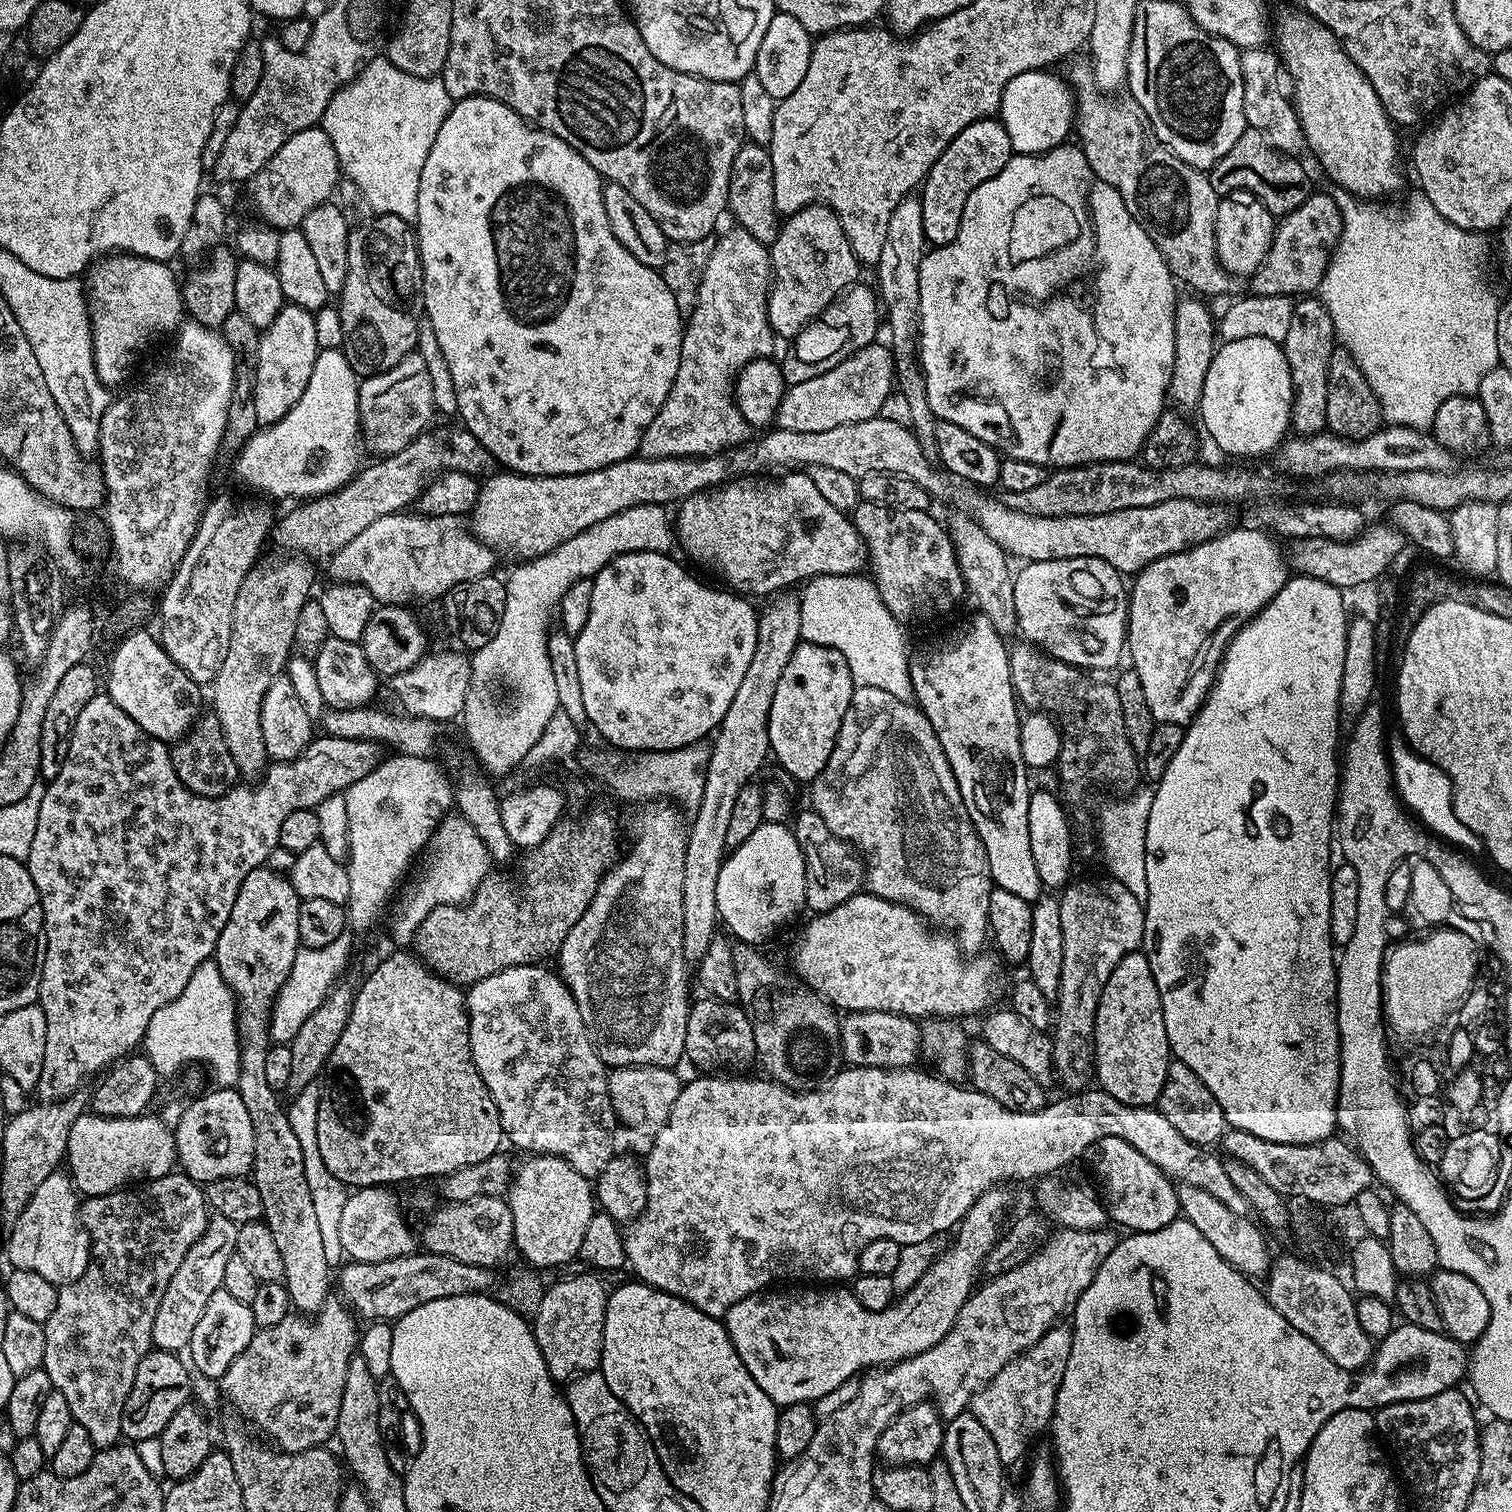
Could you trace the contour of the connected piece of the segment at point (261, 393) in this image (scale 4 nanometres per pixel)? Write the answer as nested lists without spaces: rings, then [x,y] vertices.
[[[285,303],[278,318],[274,318],[274,322],[270,322],[270,326],[261,331],[254,369],[254,414],[257,425],[267,426],[290,414],[294,402],[298,402],[298,398],[302,398],[302,393],[306,391],[306,382],[310,382],[316,354],[321,349],[315,320],[315,315],[302,306]]]

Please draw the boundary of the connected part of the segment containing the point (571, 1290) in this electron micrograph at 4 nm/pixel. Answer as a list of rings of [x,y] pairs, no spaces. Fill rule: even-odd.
[[[599,1275],[569,1276],[549,1287],[531,1321],[532,1333],[553,1380],[571,1382],[600,1366],[609,1289]]]

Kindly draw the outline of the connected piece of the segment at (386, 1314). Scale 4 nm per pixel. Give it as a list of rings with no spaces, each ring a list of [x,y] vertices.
[[[413,1251],[407,1256],[390,1258],[377,1264],[348,1262],[339,1269],[343,1303],[357,1317],[368,1322],[395,1322],[418,1306],[455,1296],[474,1296],[489,1291],[493,1273],[482,1266],[472,1266],[446,1258],[437,1252]]]

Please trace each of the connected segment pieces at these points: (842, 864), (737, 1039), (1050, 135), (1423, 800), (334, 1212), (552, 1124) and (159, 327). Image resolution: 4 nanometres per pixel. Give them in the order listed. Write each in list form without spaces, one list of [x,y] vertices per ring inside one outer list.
[[[799,812],[794,816],[794,831],[806,862],[806,908],[812,914],[829,912],[834,910],[834,906],[842,906],[846,898],[855,896],[865,887],[864,862],[852,845],[828,829],[817,812]]]
[[[703,998],[688,1009],[686,1022],[686,1046],[684,1055],[700,1067],[712,1070],[715,1064],[744,1064],[756,1056],[754,1030],[747,1014],[739,1003],[730,1000]]]
[[[1041,70],[1038,72],[1027,72],[1018,74],[1018,78],[1010,78],[1005,86],[1004,93],[1000,99],[1000,110],[998,119],[1004,125],[1006,134],[1010,134],[1013,153],[1021,156],[1038,156],[1049,152],[1051,148],[1061,147],[1064,140],[1074,128],[1074,93],[1067,79],[1055,76],[1055,71]]]
[[[1395,735],[1387,737],[1386,751],[1392,766],[1392,782],[1396,785],[1396,794],[1400,797],[1405,809],[1429,833],[1437,832],[1441,836],[1441,838],[1439,837],[1441,841],[1452,846],[1459,846],[1468,854],[1481,851],[1482,845],[1479,839],[1473,838],[1468,828],[1462,826],[1462,822],[1458,822],[1458,814],[1454,814],[1452,783],[1448,775],[1437,764],[1432,764],[1424,756],[1419,756],[1403,735]]]
[[[318,1082],[311,1083],[300,1092],[295,1093],[291,1106],[287,1107],[290,1124],[294,1127],[294,1134],[301,1143],[303,1165],[306,1168],[306,1184],[313,1199],[314,1214],[317,1215],[318,1227],[321,1228],[321,1241],[325,1251],[326,1262],[330,1268],[337,1267],[345,1257],[342,1238],[339,1237],[339,1220],[342,1219],[343,1207],[346,1206],[350,1192],[347,1185],[335,1178],[334,1174],[326,1170],[326,1164],[319,1153],[317,1118],[320,1105],[320,1089]]]
[[[523,964],[490,974],[490,978],[482,978],[467,989],[472,1061],[498,1106],[507,1143],[521,1148],[524,1154],[560,1156],[578,1174],[595,1178],[613,1158],[612,1139],[618,1129],[616,1111],[610,1102],[608,1072],[594,1050],[582,1014],[578,1014],[578,1002],[574,1002],[563,979],[552,972],[540,964]]]
[[[109,254],[100,257],[86,273],[86,295],[88,297],[88,317],[92,323],[92,345],[94,346],[94,364],[98,378],[109,390],[127,378],[140,356],[140,351],[155,336],[163,332],[175,333],[186,316],[184,294],[181,281],[176,281],[169,265],[162,260],[147,260],[131,254]]]

